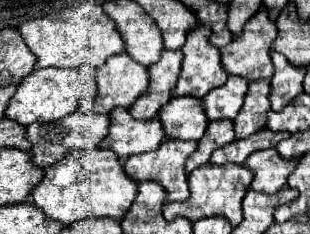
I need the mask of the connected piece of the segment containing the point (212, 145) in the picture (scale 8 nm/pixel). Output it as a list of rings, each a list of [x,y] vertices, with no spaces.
[[[219,119],[219,121],[211,121],[203,139],[199,139],[199,147],[195,149],[195,153],[187,159],[185,163],[185,171],[191,173],[193,169],[201,167],[203,163],[209,161],[211,153],[227,143],[231,143],[235,139],[235,131],[233,131],[233,121],[227,119]]]

